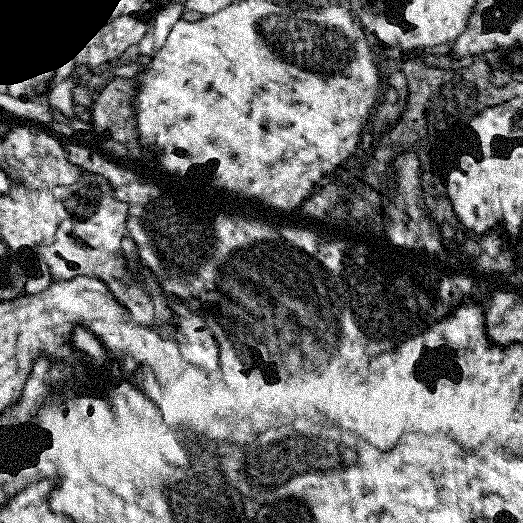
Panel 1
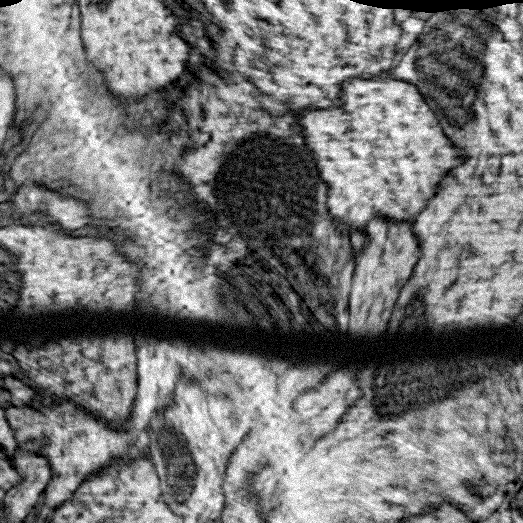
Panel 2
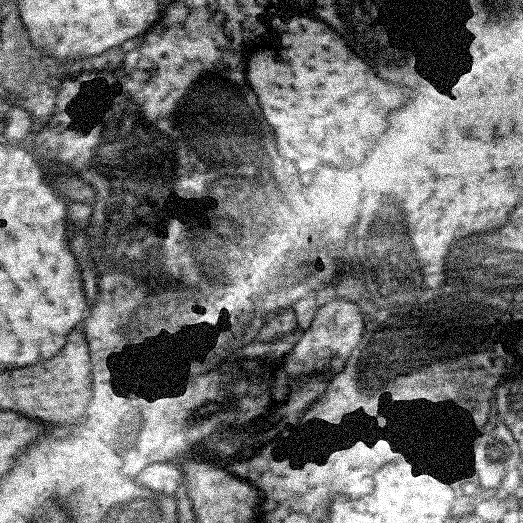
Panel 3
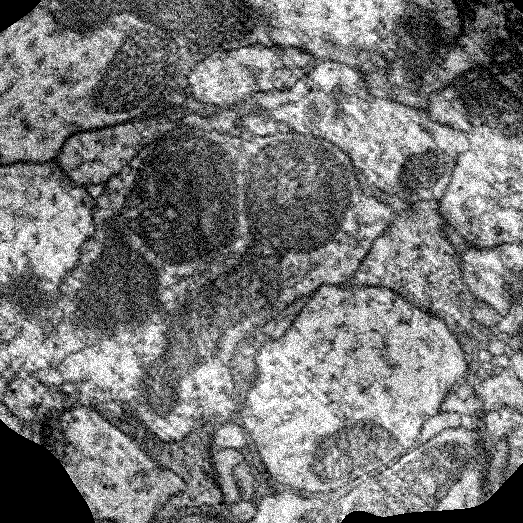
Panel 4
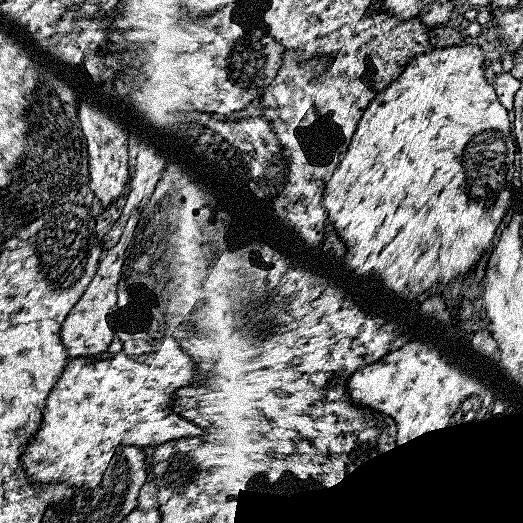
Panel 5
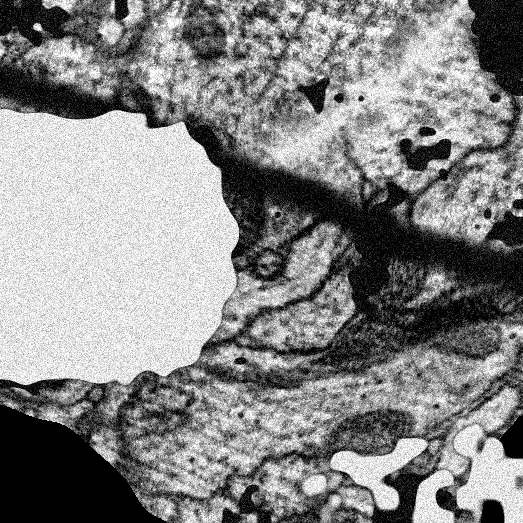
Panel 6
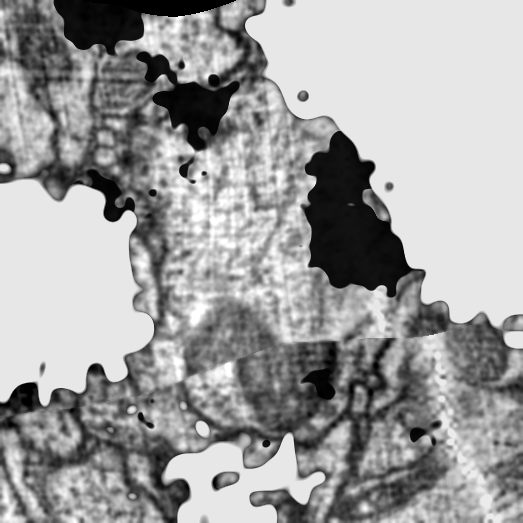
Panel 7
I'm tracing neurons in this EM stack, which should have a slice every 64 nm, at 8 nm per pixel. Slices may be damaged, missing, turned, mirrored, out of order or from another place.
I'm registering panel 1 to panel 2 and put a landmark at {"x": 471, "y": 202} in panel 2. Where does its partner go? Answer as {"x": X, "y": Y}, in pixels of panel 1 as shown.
{"x": 431, "y": 480}

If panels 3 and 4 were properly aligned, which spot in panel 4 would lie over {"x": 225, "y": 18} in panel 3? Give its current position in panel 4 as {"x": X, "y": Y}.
{"x": 26, "y": 355}

